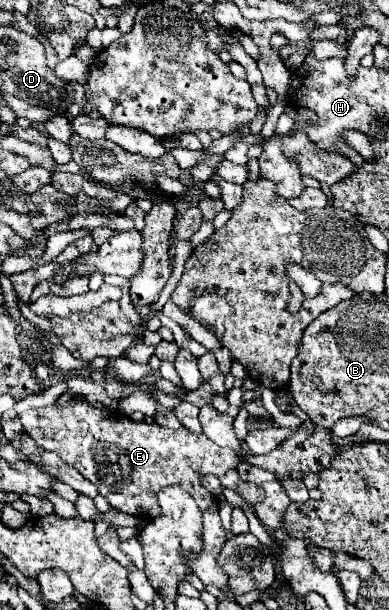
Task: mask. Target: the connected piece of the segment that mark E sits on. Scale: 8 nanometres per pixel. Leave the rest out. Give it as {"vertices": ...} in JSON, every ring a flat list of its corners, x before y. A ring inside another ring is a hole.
{"vertices":[[68,400,62,408,56,406,46,406,46,408,34,408,28,410,20,416,22,420,22,428,24,432,36,440,36,444,44,450,54,450,60,454,60,458,72,466,76,466,76,470,88,478,90,482,96,484,98,492,110,502,110,506,114,506,120,512,132,514,140,520,152,520,156,516,160,516,160,504,158,504,158,490,164,486,180,486,184,488,198,504,200,512,202,512,202,550,196,558,188,556,186,562,192,568,192,572,204,582,204,584,212,584,212,586,222,586,228,582,228,574,224,574,224,570,218,566,218,554,222,550,222,544,226,542,226,530,222,528,220,516,218,516,218,500,202,486,202,476,206,474,216,474,218,478,232,470,238,468,240,464,240,456,230,450,230,448,222,448,218,444,214,444,212,440,208,440,204,434,196,436,192,434,188,428,178,428,178,430,170,430,157,424,146,424,146,422,134,422,130,420,126,414,118,412,118,410,102,410,96,408,88,402,74,402]]}

